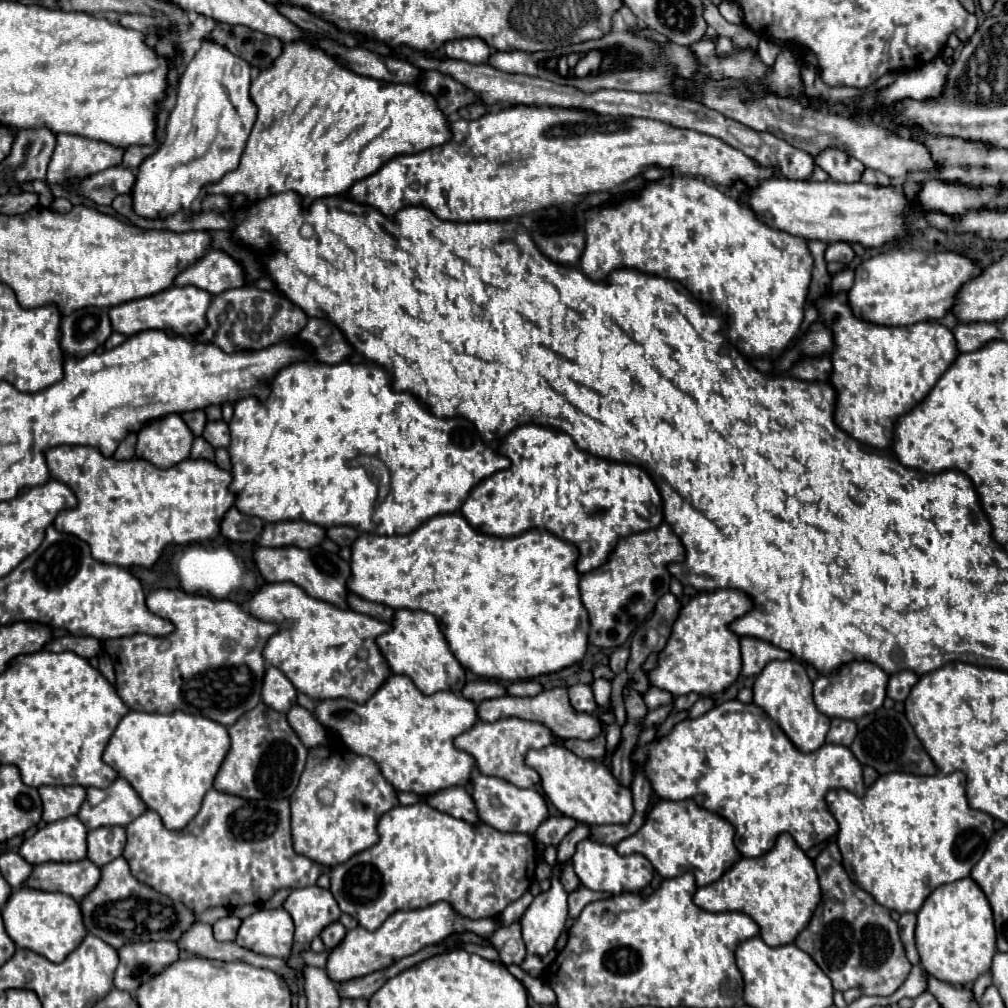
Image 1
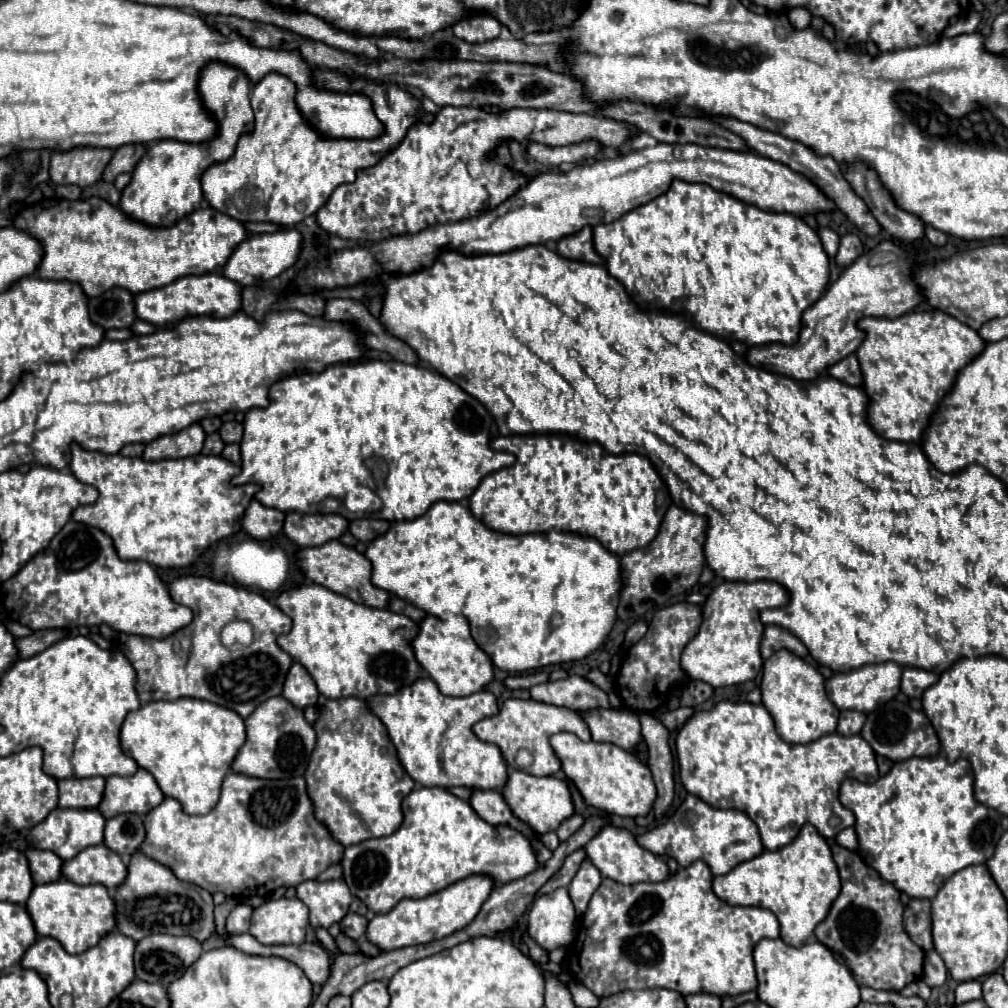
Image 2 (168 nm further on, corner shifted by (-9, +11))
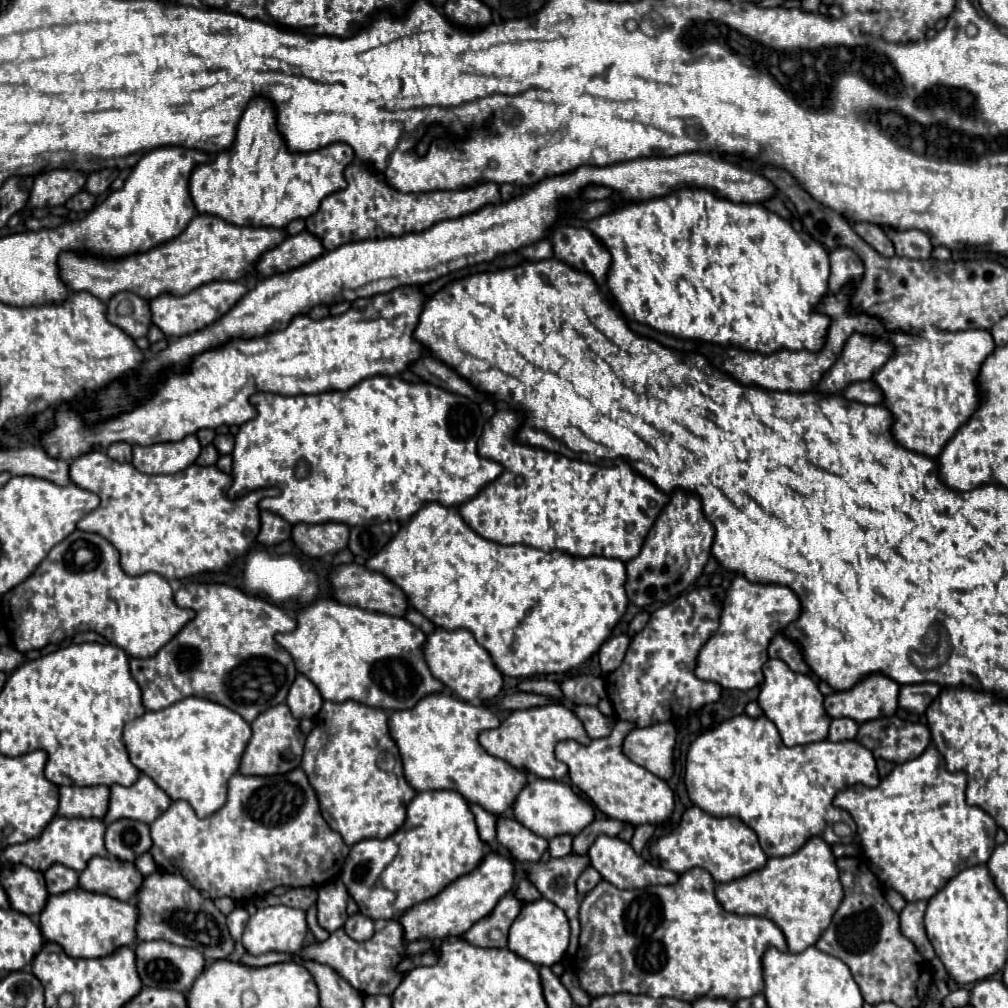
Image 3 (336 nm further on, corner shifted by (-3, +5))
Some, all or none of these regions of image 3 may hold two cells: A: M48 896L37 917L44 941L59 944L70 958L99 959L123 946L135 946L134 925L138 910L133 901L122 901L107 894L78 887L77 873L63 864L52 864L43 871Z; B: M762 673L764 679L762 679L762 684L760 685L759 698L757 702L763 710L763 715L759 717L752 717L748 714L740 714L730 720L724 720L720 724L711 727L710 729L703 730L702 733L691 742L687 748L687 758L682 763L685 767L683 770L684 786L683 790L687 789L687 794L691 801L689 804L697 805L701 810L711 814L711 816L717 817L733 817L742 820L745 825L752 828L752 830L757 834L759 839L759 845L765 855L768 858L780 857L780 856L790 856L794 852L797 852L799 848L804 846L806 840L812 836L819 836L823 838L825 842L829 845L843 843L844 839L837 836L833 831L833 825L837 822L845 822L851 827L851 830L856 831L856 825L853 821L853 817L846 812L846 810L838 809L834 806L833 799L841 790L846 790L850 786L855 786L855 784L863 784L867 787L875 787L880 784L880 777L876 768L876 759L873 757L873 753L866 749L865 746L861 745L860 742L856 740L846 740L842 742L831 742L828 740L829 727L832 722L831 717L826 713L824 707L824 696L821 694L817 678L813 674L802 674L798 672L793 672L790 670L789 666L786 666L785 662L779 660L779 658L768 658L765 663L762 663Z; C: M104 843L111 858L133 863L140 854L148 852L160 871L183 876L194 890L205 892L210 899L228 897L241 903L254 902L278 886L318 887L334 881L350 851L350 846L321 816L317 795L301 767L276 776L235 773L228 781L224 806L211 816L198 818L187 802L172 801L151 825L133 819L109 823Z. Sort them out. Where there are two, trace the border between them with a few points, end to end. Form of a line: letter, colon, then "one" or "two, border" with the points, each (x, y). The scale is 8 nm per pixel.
A: two, border (77, 887), (63, 891), (50, 895)
B: two, border (763, 715), (774, 725), (780, 739), (787, 746), (827, 739)
C: two, border (150, 825), (149, 835), (152, 843), (148, 851)

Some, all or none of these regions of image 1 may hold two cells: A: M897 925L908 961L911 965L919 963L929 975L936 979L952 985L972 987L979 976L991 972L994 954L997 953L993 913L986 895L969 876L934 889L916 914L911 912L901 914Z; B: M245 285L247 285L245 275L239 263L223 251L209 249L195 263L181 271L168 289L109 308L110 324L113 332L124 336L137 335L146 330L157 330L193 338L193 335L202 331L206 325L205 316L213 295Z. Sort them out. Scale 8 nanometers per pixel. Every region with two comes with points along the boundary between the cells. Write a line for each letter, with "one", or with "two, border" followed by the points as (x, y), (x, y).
A: two, border (916, 914), (914, 946), (920, 963)
B: two, border (172, 286), (192, 284), (212, 295)

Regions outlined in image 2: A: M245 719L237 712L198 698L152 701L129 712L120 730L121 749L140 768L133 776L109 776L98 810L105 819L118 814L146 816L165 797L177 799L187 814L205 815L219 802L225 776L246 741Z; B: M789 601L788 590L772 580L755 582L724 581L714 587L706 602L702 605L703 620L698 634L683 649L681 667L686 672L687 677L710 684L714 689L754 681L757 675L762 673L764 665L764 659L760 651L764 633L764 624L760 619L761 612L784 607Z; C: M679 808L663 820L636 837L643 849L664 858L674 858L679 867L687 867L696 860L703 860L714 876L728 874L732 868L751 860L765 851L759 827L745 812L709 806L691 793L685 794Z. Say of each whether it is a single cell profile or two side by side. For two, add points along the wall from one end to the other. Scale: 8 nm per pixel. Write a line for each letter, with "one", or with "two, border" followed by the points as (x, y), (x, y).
A: two, border (140, 767), (146, 769), (154, 777), (165, 796)
B: one
C: one

